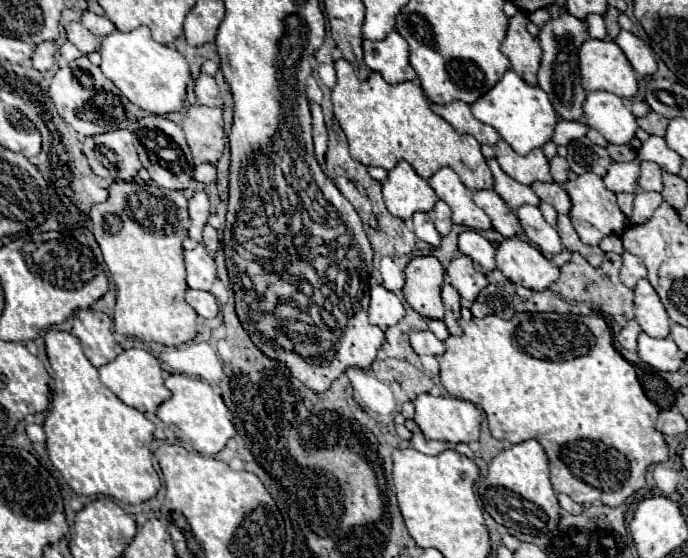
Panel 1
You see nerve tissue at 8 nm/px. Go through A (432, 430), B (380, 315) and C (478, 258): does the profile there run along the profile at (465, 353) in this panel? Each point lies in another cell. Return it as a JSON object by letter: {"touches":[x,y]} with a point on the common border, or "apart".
{"A":{"touches":[467,400]},"B":"apart","C":"apart"}

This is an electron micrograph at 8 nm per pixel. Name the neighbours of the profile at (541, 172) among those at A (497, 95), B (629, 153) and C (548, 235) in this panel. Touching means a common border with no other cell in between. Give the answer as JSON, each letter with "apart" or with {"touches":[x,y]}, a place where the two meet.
{"A":{"touches":[514,150]},"B":"apart","C":"apart"}

